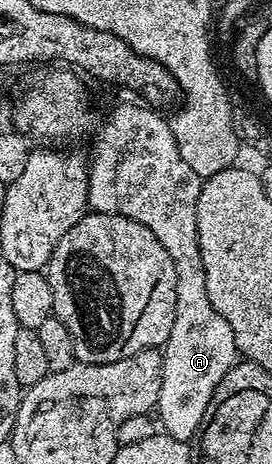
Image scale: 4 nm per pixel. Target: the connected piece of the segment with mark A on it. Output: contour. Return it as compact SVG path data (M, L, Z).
M138 104L117 106L100 127L95 146L89 152L87 204L96 213L120 213L149 227L149 231L157 235L157 243L169 251L169 259L173 259L173 267L177 271L177 311L173 315L173 331L169 331L167 344L161 349L163 374L157 421L162 432L178 441L190 442L199 432L205 407L209 407L209 399L213 399L217 383L221 383L221 379L225 379L225 375L237 364L237 350L229 323L225 323L225 319L217 315L213 303L209 303L209 291L205 287L205 263L201 263L197 235L197 195L201 195L203 181L197 171L181 159L170 120L146 104Z

